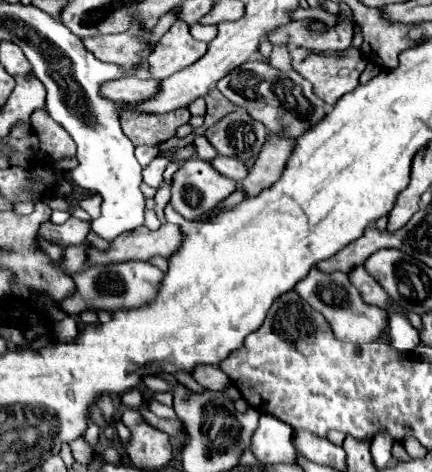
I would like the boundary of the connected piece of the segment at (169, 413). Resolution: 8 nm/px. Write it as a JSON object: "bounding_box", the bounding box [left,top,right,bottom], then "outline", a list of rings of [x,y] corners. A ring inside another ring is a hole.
{"bounding_box":[150,399,176,419],"outline":[[[152,399],[152,401],[150,401],[150,411],[154,411],[158,417],[166,417],[166,419],[176,417],[176,413],[174,413],[174,409],[172,409],[172,407],[162,405],[162,403],[158,403],[156,399]]]}

